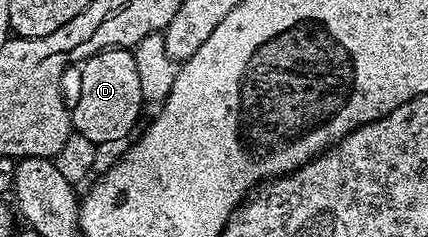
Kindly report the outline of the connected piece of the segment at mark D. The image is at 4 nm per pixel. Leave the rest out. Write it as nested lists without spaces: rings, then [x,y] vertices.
[[[105,49],[88,57],[80,66],[81,86],[77,89],[77,102],[71,105],[71,125],[83,139],[91,139],[98,147],[112,141],[121,141],[137,125],[143,102],[139,91],[139,70],[127,49]]]

